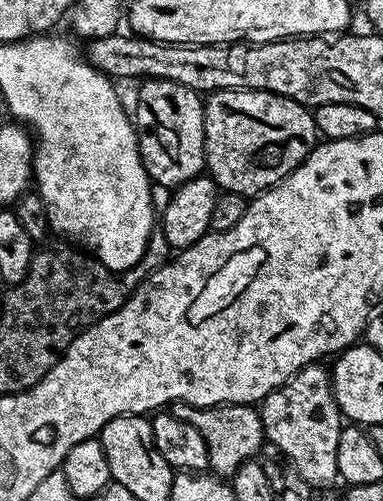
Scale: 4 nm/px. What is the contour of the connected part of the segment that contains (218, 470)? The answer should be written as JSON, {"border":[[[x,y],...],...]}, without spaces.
{"border":[[[174,403],[170,410],[172,414],[182,417],[182,421],[190,421],[190,425],[202,433],[211,474],[217,477],[230,477],[243,463],[255,460],[260,446],[265,446],[264,426],[255,406],[234,403],[219,407],[191,407],[189,403]]]}

